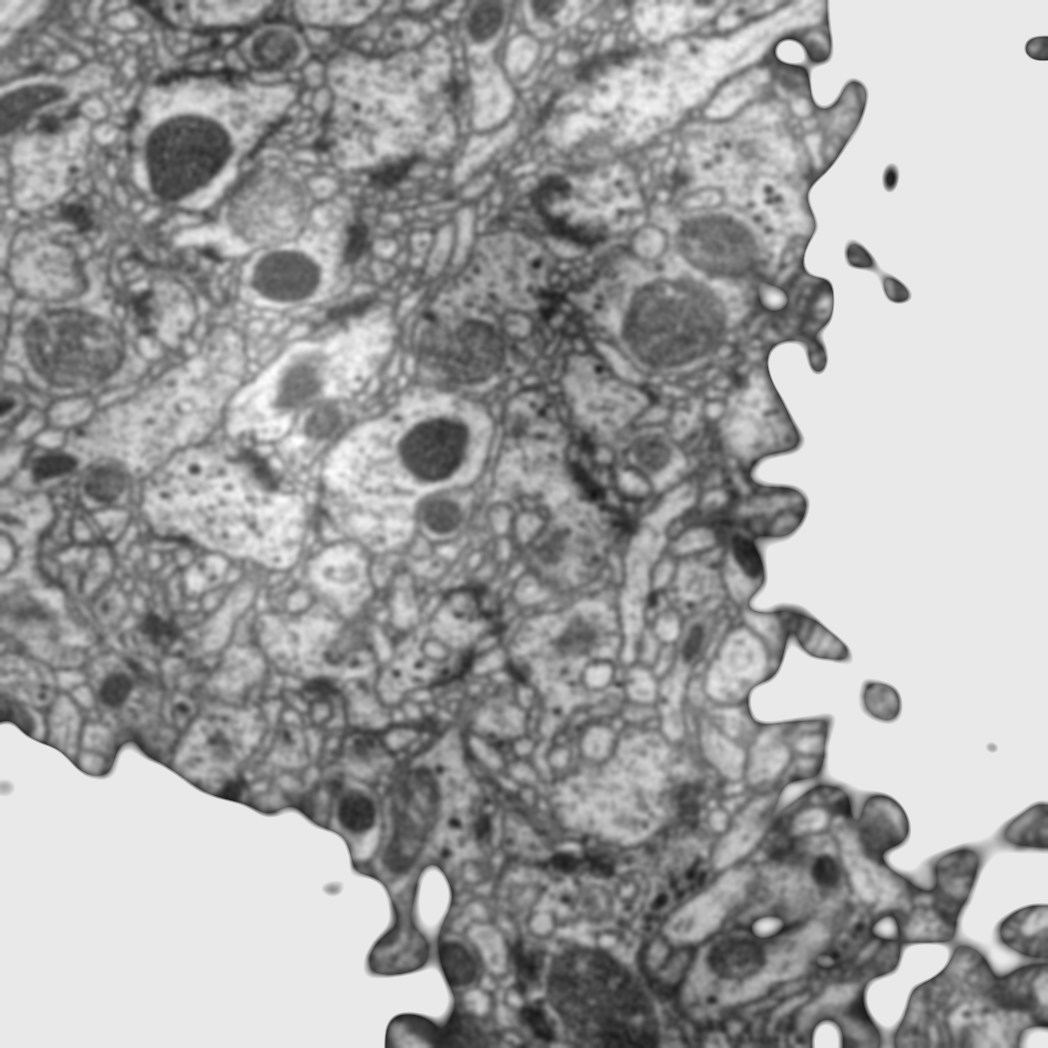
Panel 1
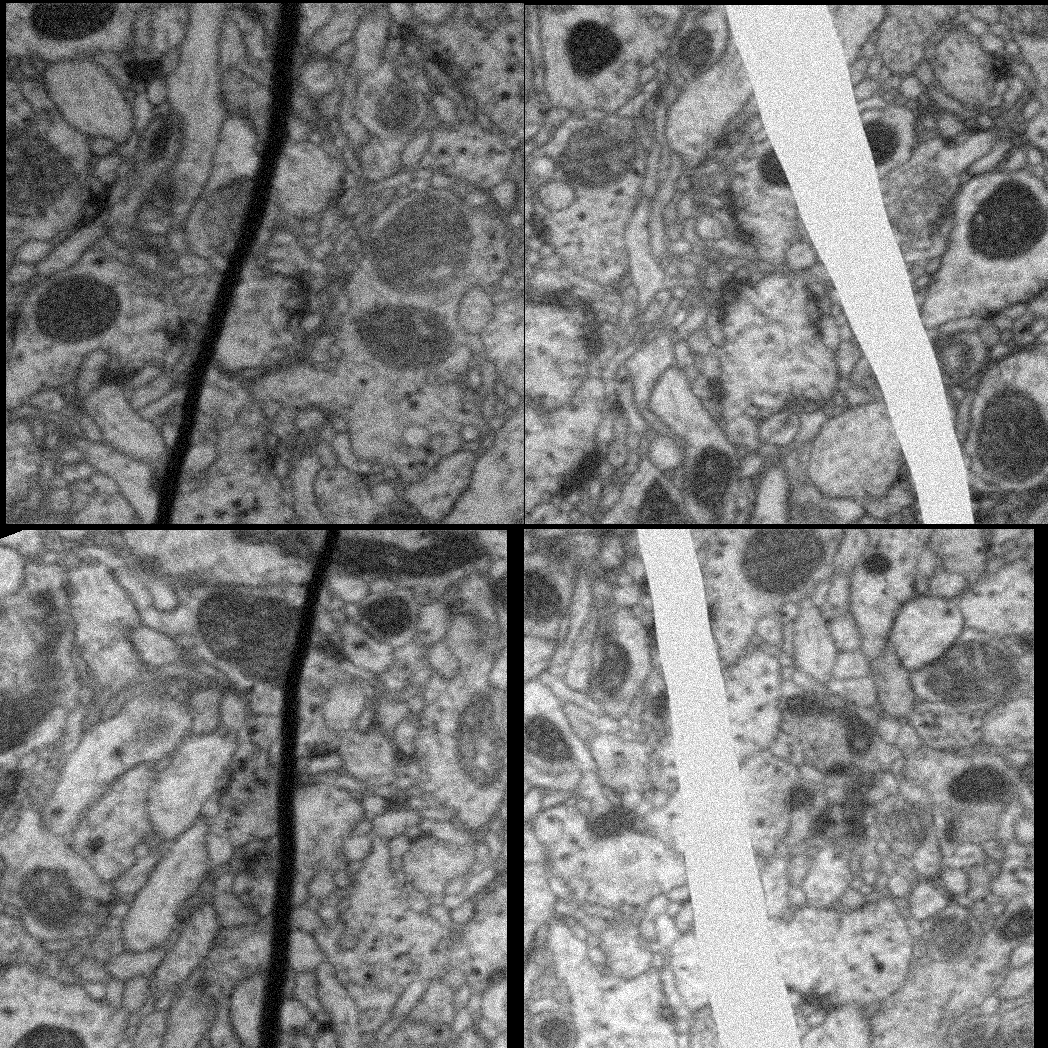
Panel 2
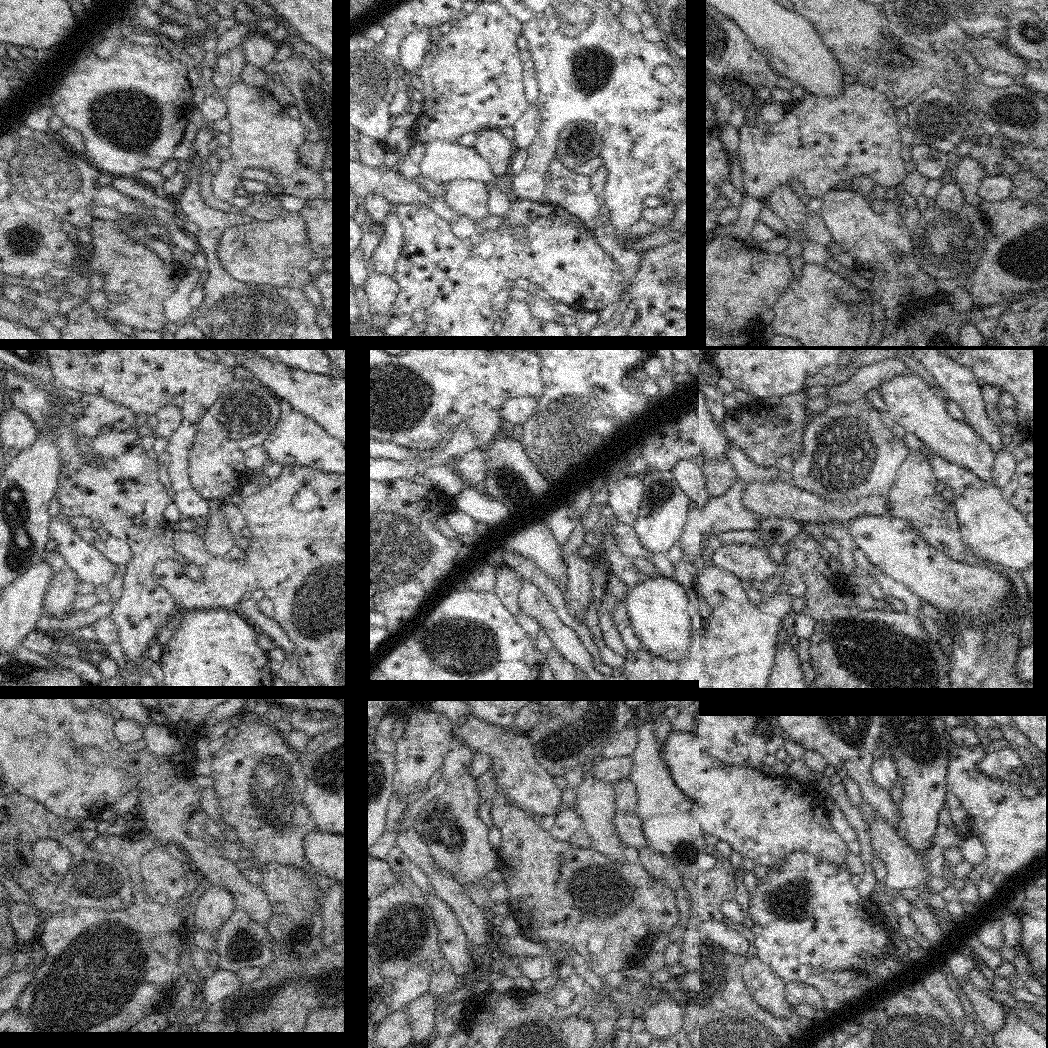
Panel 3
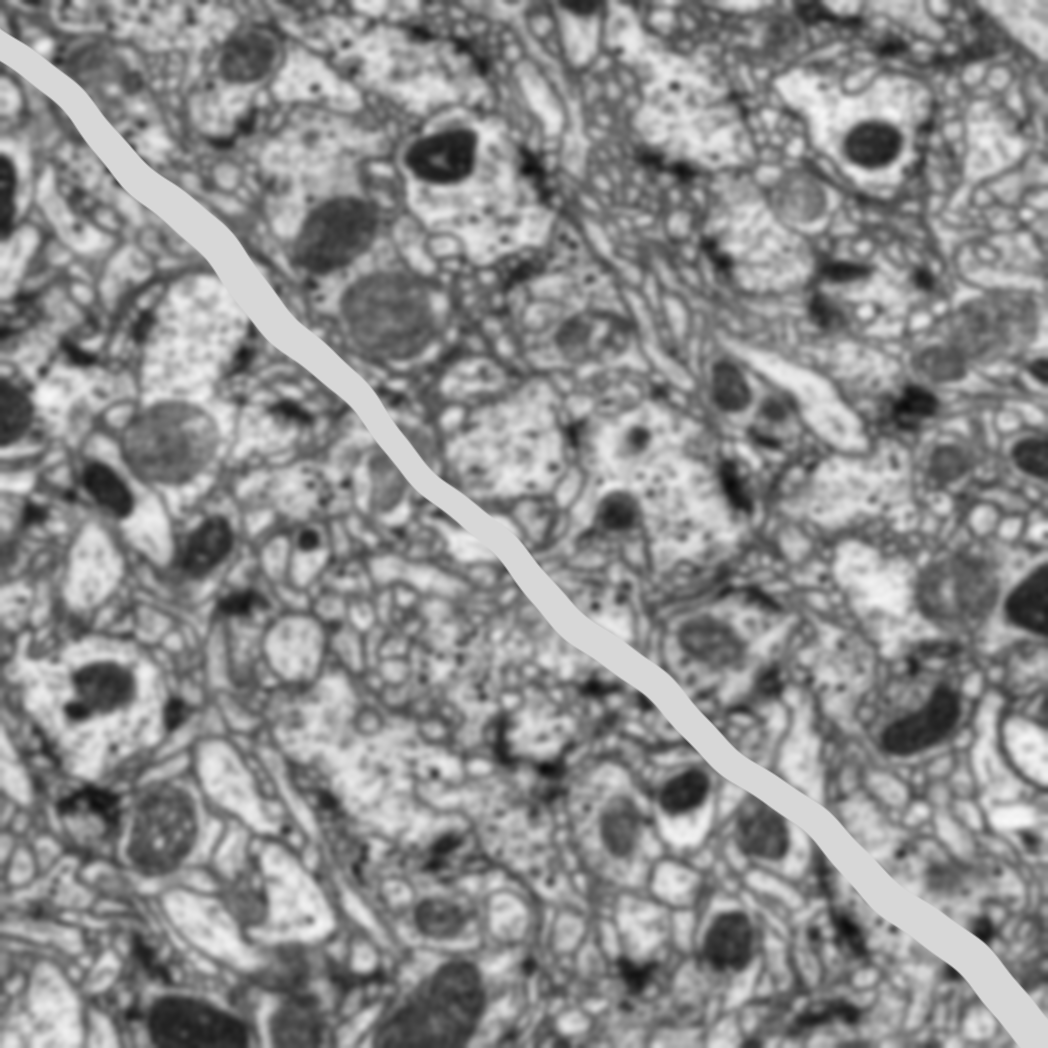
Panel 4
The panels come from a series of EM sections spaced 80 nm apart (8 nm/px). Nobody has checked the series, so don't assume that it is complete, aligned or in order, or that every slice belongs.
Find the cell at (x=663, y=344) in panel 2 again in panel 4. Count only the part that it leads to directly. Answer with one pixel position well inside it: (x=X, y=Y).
(x=539, y=101)

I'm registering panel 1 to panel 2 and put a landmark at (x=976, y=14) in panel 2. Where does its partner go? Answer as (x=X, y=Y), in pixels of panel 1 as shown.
(x=145, y=361)

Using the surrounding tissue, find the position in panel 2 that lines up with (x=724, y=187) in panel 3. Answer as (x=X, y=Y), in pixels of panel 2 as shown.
(x=653, y=959)

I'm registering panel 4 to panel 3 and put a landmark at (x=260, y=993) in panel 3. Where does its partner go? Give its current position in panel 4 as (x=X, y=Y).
(x=606, y=1026)

